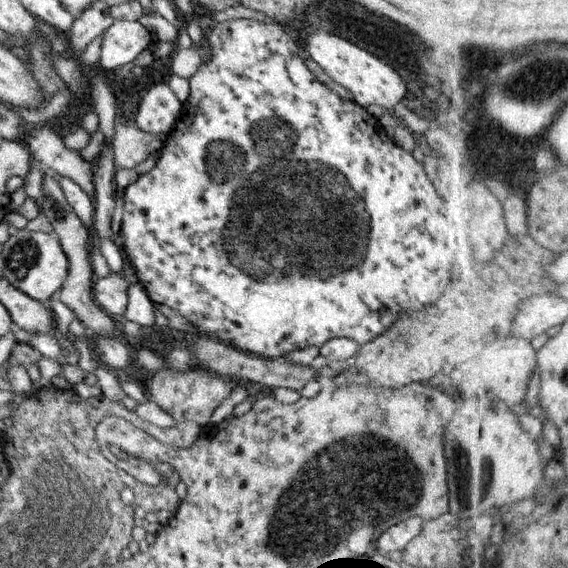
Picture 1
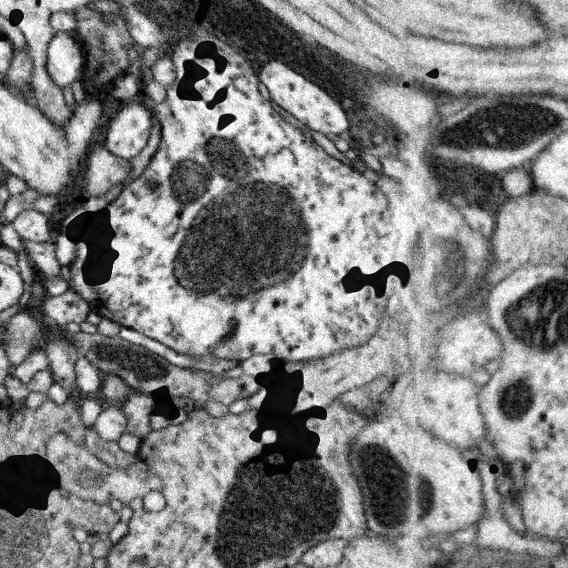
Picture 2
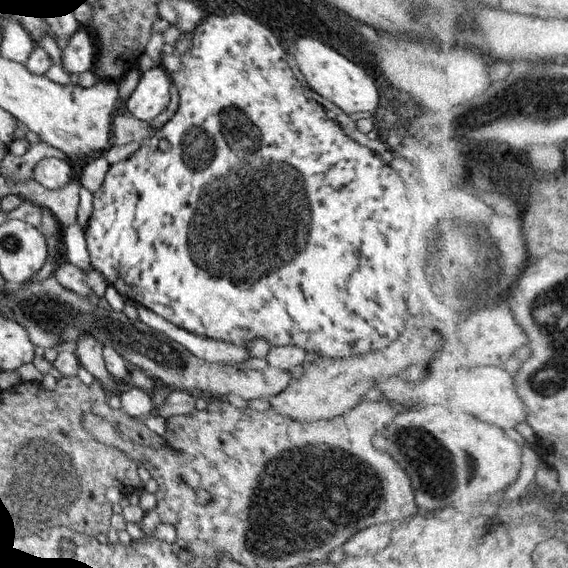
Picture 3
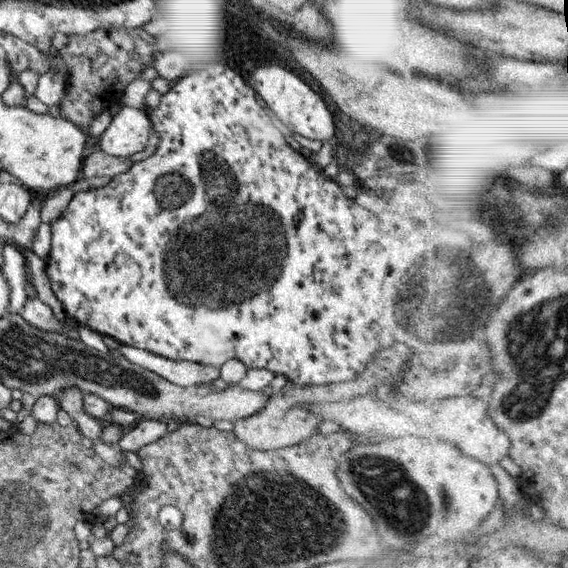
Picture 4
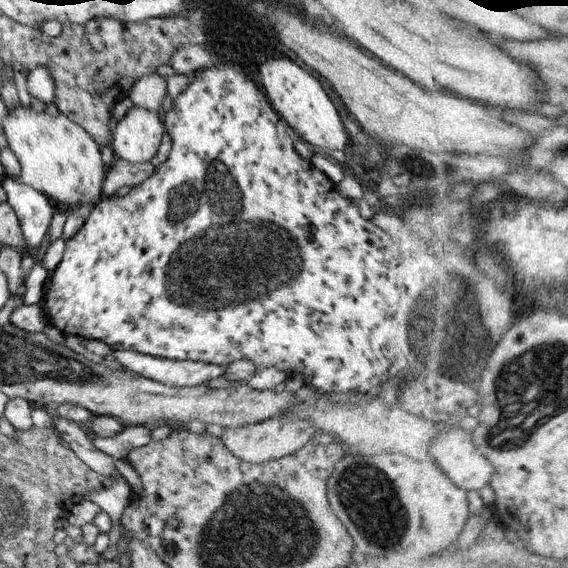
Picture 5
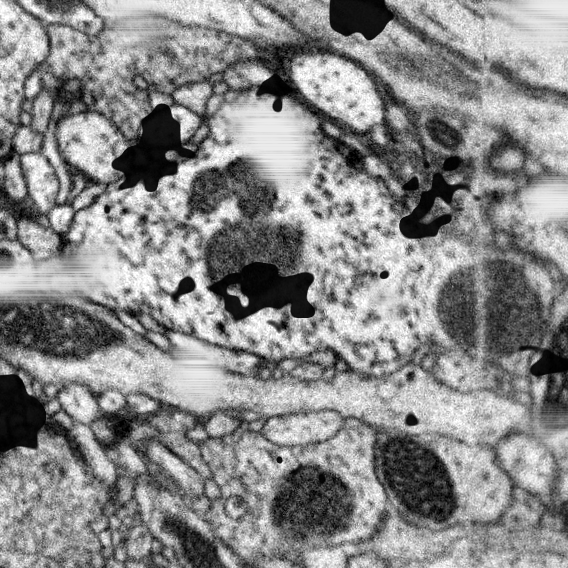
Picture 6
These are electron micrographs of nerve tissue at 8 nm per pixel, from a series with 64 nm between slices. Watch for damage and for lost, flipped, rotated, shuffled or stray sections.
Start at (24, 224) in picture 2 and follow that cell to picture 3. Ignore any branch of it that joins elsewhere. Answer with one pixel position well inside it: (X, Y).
(53, 174)

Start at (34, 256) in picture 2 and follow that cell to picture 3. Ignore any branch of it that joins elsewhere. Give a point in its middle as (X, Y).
(64, 204)

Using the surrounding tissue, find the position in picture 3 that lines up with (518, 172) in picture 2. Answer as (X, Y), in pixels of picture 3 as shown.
(546, 153)

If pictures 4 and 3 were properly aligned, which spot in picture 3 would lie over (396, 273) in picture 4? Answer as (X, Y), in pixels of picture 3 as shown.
(416, 238)

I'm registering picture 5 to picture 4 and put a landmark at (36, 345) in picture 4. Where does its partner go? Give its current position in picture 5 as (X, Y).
(17, 348)

